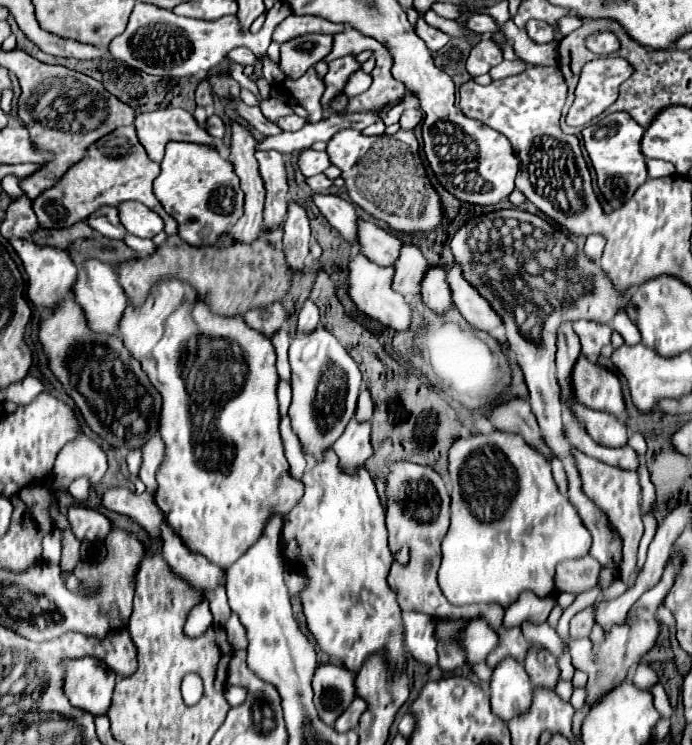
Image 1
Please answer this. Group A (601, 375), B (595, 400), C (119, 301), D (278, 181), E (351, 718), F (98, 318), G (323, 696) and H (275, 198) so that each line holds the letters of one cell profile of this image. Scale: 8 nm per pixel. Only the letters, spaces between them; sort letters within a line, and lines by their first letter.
A B
C F
D H
E
G

